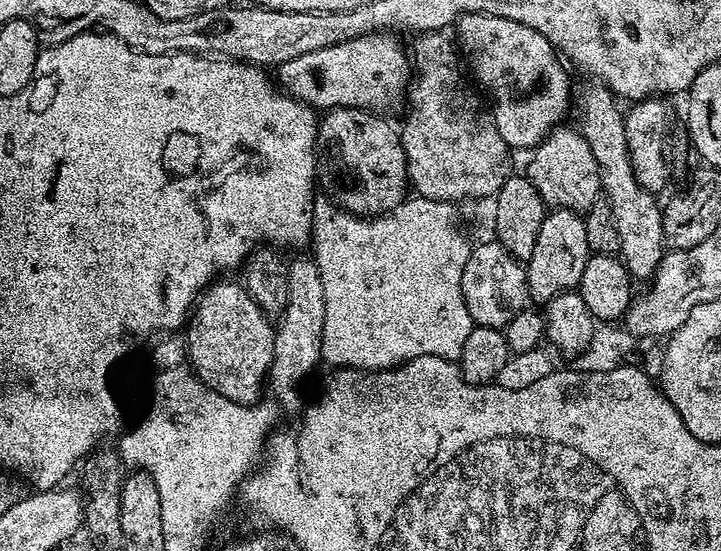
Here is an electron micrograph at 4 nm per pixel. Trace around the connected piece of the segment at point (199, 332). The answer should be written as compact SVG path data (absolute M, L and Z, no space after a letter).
M216 282L204 289L199 300L194 305L194 311L186 324L187 337L187 363L190 365L197 378L206 386L210 386L218 394L222 394L222 398L230 398L230 402L238 402L239 404L254 404L261 399L260 387L265 387L268 367L272 364L272 355L274 354L274 338L276 337L273 323L264 315L264 312L257 306L247 292L243 283L237 284L220 284L224 282Z

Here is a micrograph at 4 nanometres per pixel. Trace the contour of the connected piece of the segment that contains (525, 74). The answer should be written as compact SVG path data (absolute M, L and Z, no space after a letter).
M467 12L460 17L459 28L459 47L466 60L466 55L468 55L468 60L472 63L477 78L480 79L481 85L479 84L479 87L481 89L484 87L492 95L490 111L492 121L498 126L498 134L502 134L509 149L525 148L525 150L531 150L535 148L553 128L563 121L560 119L568 112L568 99L571 96L573 99L574 96L574 92L568 89L568 76L564 73L563 66L560 65L561 57L554 51L550 41L542 34L538 34L538 30L534 30L530 26L522 26L513 20L491 16L485 12Z

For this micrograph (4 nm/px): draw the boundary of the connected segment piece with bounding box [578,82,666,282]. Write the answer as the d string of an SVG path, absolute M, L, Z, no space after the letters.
M592 82L589 88L578 92L578 100L579 96L584 113L580 116L578 130L586 138L590 150L594 154L594 162L598 162L600 186L606 193L606 199L618 230L619 255L633 281L651 281L660 264L660 259L664 257L666 251L661 201L656 201L659 199L653 193L643 189L635 179L624 129L625 113L622 110L620 112L619 106L616 105L619 104L617 97L613 96L612 91L599 82Z

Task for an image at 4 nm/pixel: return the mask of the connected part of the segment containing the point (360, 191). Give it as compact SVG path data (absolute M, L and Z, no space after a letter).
M330 108L327 109L319 117L318 120L318 140L321 145L324 144L328 148L332 148L332 152L323 153L322 160L333 168L332 172L335 175L344 177L344 188L340 188L340 192L330 194L331 199L340 196L337 204L344 200L340 207L345 204L348 207L345 209L353 212L356 216L382 216L386 212L403 204L406 199L406 193L409 191L408 183L408 167L406 166L406 154L402 150L402 142L400 141L400 133L397 132L394 136L392 133L396 130L391 123L383 120L383 115L377 114L375 111L365 111L363 108Z

